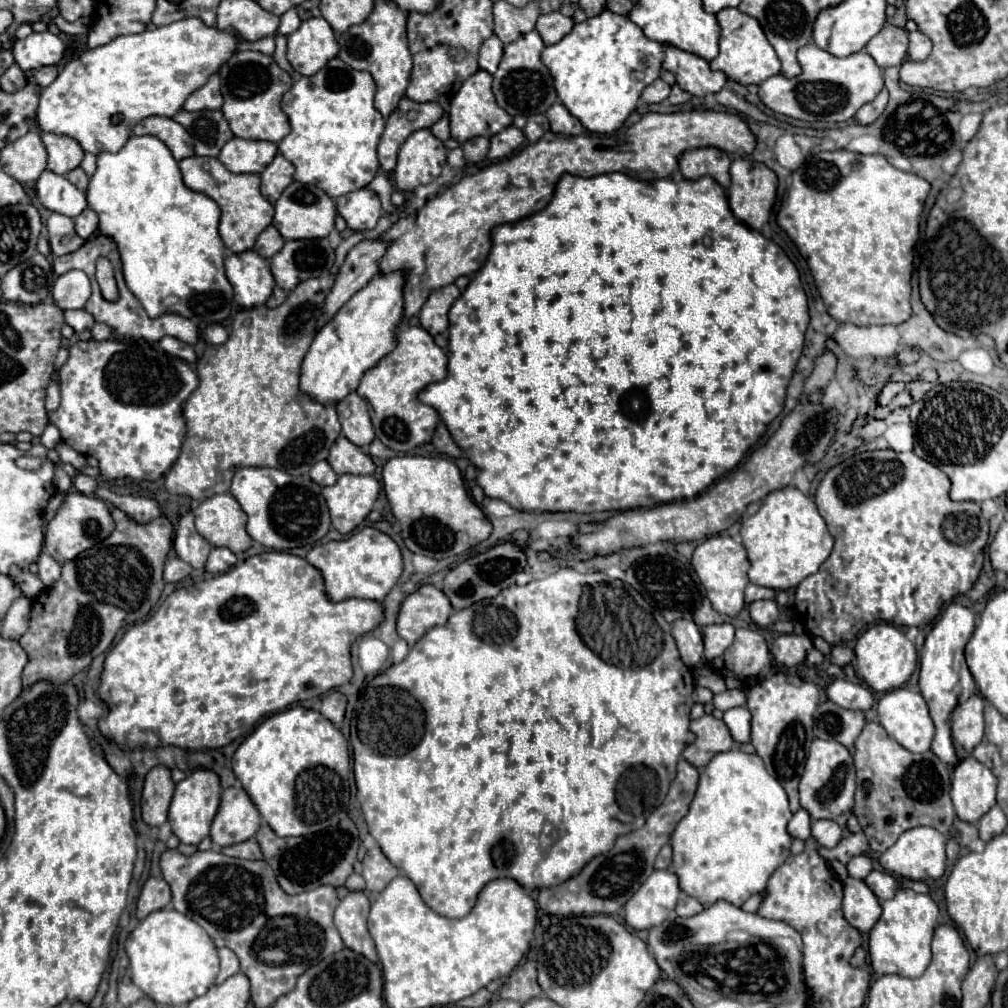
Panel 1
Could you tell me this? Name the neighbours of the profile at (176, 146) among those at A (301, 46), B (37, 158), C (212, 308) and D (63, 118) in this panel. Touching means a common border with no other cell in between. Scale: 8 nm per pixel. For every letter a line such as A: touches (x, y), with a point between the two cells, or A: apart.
A: apart
B: apart
C: touches (161, 141)
D: touches (149, 116)

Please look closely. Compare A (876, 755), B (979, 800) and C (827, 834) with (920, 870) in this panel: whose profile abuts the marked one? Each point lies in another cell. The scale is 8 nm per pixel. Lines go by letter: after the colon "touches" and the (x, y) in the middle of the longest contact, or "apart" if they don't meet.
A: touches (911, 828)
B: apart
C: apart

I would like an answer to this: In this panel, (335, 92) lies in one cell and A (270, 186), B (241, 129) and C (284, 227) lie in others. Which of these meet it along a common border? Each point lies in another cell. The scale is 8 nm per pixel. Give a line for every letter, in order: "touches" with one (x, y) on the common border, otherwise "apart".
A: touches (294, 170)
B: touches (284, 111)
C: touches (316, 186)

